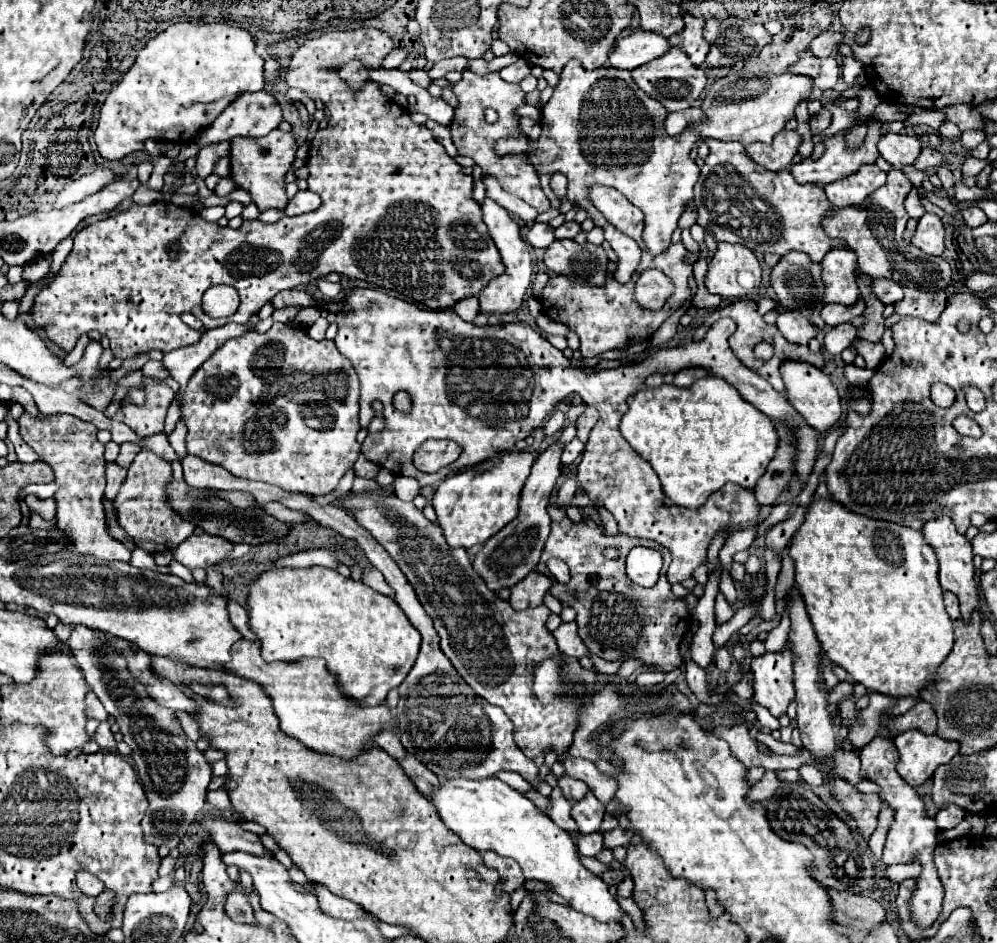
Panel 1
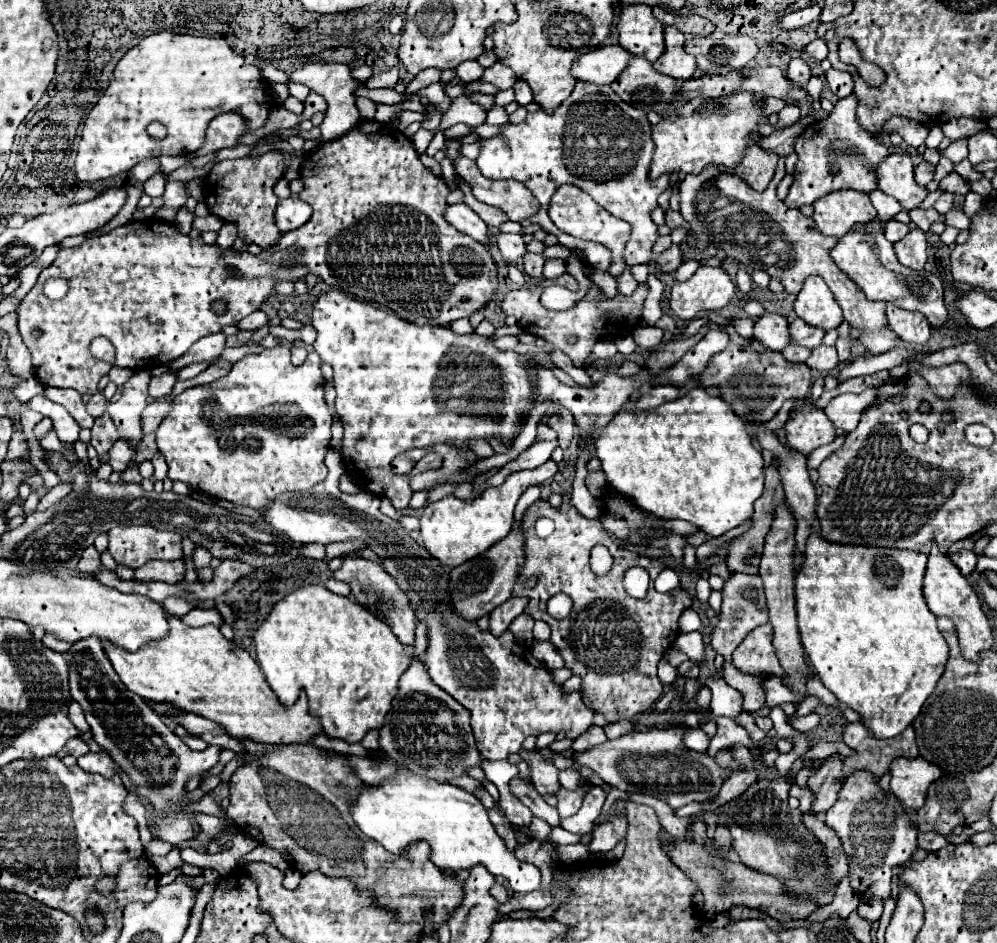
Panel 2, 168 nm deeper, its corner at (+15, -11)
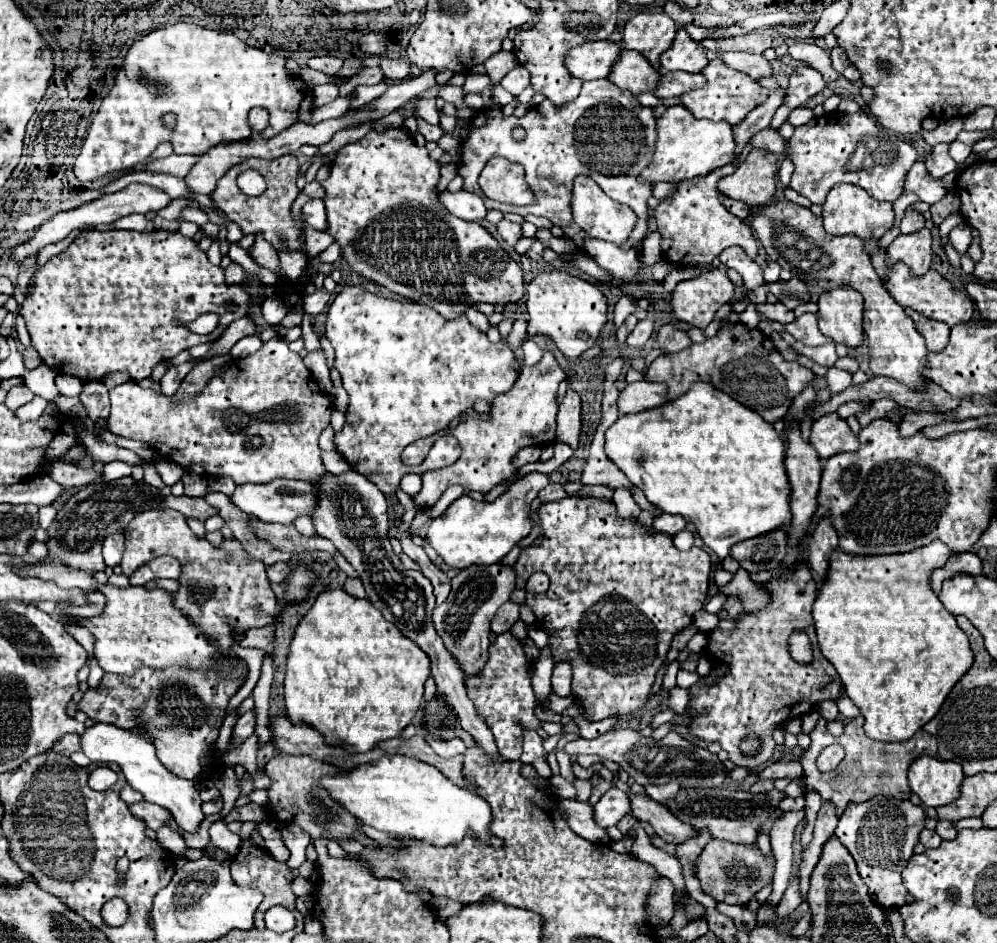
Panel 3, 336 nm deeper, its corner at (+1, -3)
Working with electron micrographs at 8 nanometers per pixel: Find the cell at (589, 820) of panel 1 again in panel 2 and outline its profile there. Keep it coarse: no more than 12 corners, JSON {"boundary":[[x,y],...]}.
{"boundary":[[558,792],[562,818],[574,816],[582,806],[584,792]]}

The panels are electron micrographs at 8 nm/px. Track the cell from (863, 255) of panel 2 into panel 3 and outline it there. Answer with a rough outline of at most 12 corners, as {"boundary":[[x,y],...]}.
{"boundary":[[866,240],[886,290],[926,318],[970,322],[974,300],[936,270],[910,276],[904,264],[888,268],[886,250]]}

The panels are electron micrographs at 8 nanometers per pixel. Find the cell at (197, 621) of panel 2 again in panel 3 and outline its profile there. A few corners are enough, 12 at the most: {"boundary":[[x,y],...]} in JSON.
{"boundary":[[234,632],[232,649],[246,660],[246,682],[230,700],[228,710],[252,694],[260,677],[264,651],[242,648],[245,635]]}

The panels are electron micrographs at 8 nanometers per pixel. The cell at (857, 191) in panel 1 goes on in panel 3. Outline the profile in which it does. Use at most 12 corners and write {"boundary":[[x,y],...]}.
{"boundary":[[836,184],[822,206],[832,236],[880,240],[892,204],[854,184]]}

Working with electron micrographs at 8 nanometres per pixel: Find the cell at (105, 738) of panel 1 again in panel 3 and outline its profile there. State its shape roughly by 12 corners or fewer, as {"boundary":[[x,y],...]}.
{"boundary":[[64,734],[52,750],[62,756],[72,756],[80,750],[78,734]]}

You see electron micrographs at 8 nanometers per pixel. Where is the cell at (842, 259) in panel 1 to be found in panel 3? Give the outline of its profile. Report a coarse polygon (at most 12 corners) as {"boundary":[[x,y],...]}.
{"boundary":[[852,288],[818,300],[818,328],[836,344],[862,346],[864,300]]}

